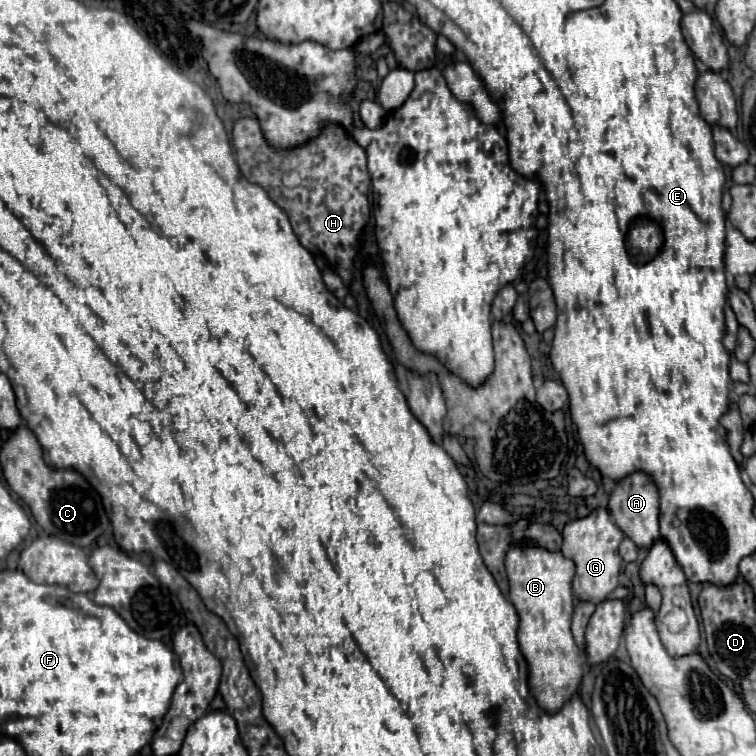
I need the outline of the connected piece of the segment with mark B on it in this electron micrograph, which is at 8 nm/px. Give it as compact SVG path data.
M521 538L511 542L505 568L509 578L509 600L521 618L517 640L529 664L531 692L543 710L557 712L579 690L583 678L583 654L571 636L575 564L561 552L551 552Z

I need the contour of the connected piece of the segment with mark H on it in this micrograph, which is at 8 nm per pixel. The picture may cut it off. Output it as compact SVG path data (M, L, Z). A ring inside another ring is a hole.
M241 118L235 126L233 126L233 146L235 146L235 154L237 154L237 164L241 168L241 174L253 182L259 184L269 198L287 212L287 216L291 218L293 230L299 238L299 242L313 254L313 256L325 256L329 266L349 284L351 274L353 274L353 258L357 256L359 250L359 236L363 226L369 220L369 200L367 200L367 192L371 186L371 176L367 170L367 154L365 150L353 140L353 136L339 124L327 122L319 128L319 134L315 138L311 138L309 142L295 146L295 148L273 148L265 136L263 130L257 122L257 118ZM295 170L301 176L301 184L287 188L283 184L283 174Z

